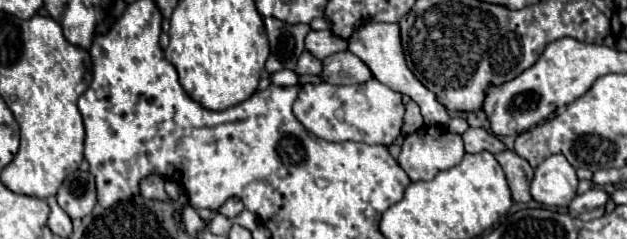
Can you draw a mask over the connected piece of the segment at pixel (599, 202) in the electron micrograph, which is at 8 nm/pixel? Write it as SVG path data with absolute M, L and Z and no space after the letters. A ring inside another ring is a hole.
M591 188L589 192L581 194L581 196L575 196L573 202L569 204L569 212L575 212L575 214L581 214L581 212L589 212L593 208L605 208L607 200L611 196L601 190L601 188Z

